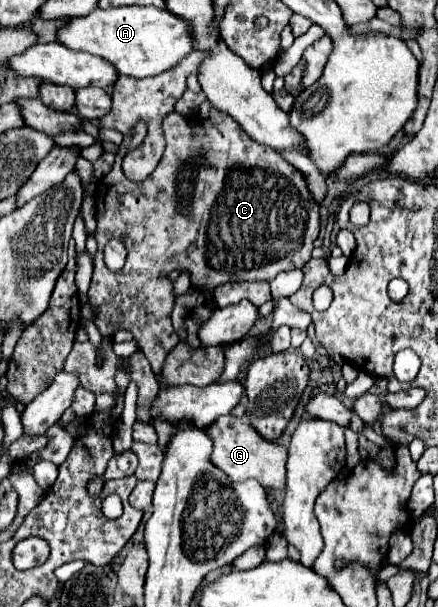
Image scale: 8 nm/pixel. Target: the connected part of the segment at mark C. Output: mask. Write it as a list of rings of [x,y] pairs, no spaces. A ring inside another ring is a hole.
[[[204,101],[192,117],[172,111],[162,119],[162,129],[166,137],[166,151],[152,175],[148,175],[142,183],[134,183],[124,177],[120,167],[122,157],[130,149],[136,149],[146,135],[146,123],[138,121],[132,131],[124,135],[112,171],[96,183],[94,199],[98,229],[94,237],[98,253],[94,257],[94,277],[88,293],[94,307],[98,307],[94,323],[102,337],[112,337],[120,329],[132,331],[154,373],[160,371],[160,363],[164,363],[164,355],[172,351],[172,345],[178,343],[171,321],[175,297],[173,281],[166,276],[170,271],[186,271],[192,285],[198,289],[214,289],[224,281],[272,281],[282,271],[300,269],[312,257],[314,241],[320,233],[320,207],[312,203],[312,195],[304,189],[300,173],[278,153],[248,137],[230,115]],[[264,223],[268,225],[270,235],[264,235]],[[110,239],[120,239],[128,249],[126,265],[116,273],[104,265],[102,255],[104,245]]]

